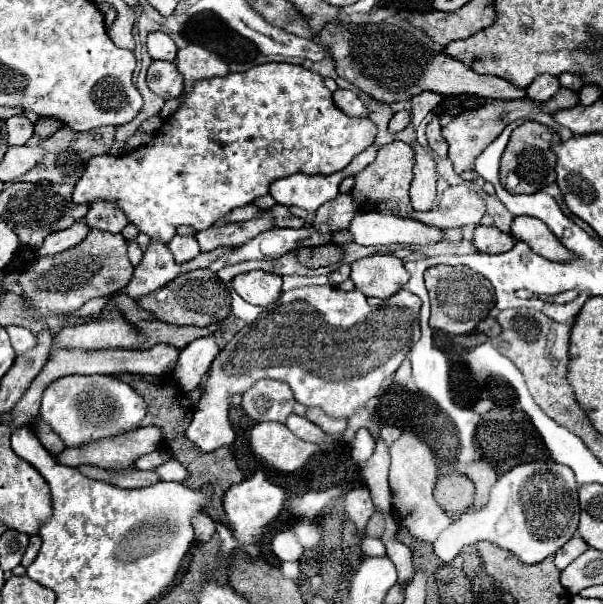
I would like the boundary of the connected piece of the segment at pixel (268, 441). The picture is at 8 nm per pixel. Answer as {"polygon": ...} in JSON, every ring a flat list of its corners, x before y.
{"polygon":[[267,421,251,429,251,449,269,467,293,473,313,455,313,443,295,437,285,423]]}

